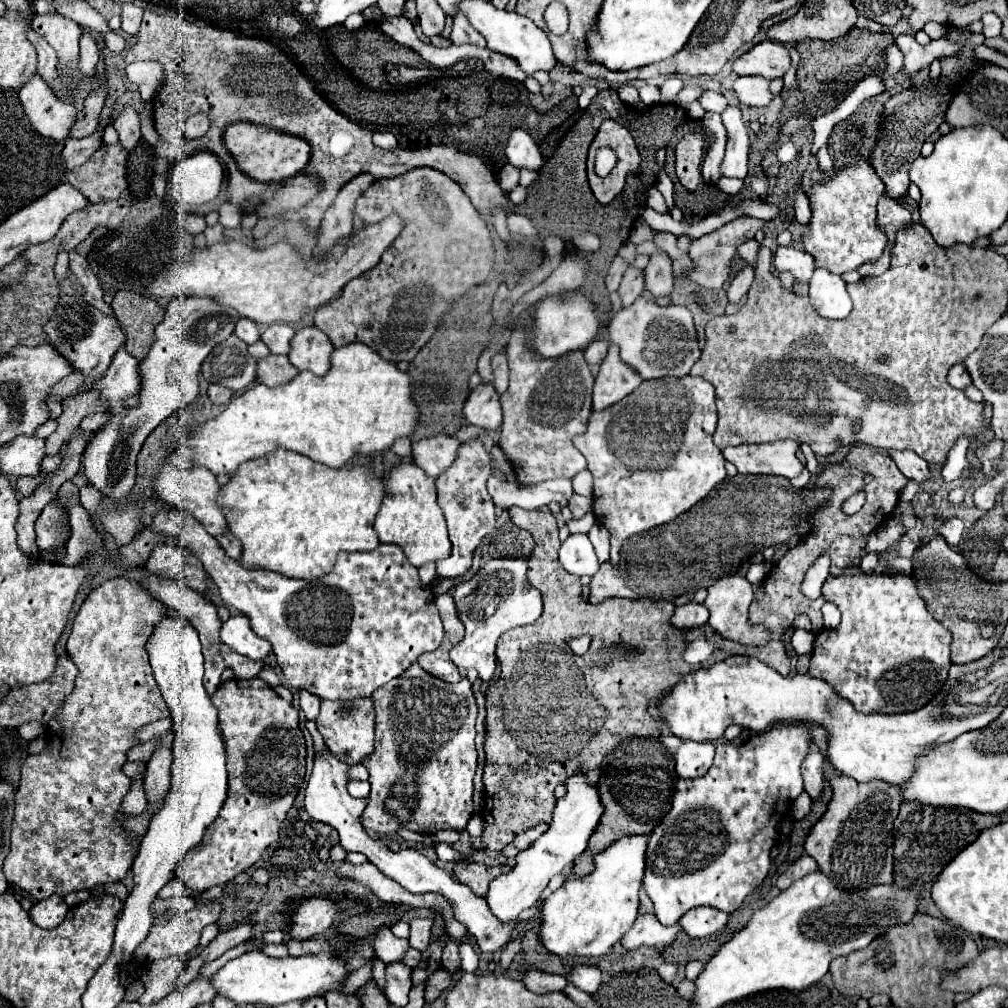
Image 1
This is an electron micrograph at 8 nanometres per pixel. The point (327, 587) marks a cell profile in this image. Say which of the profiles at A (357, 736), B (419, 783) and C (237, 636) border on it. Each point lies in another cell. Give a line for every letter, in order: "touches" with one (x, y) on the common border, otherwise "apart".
A: touches (346, 699)
B: touches (392, 679)
C: touches (254, 631)

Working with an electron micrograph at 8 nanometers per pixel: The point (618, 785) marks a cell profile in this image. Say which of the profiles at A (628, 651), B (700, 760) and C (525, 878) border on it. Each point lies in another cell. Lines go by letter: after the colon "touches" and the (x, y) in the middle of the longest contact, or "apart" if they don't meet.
A: touches (616, 745)
B: touches (674, 766)
C: touches (596, 827)

